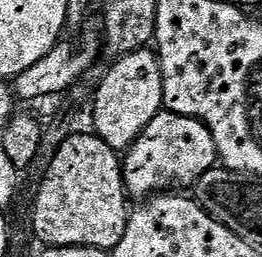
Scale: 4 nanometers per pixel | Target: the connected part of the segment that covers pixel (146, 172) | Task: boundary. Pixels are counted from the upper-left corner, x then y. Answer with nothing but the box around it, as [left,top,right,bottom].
[121,111,217,198]

